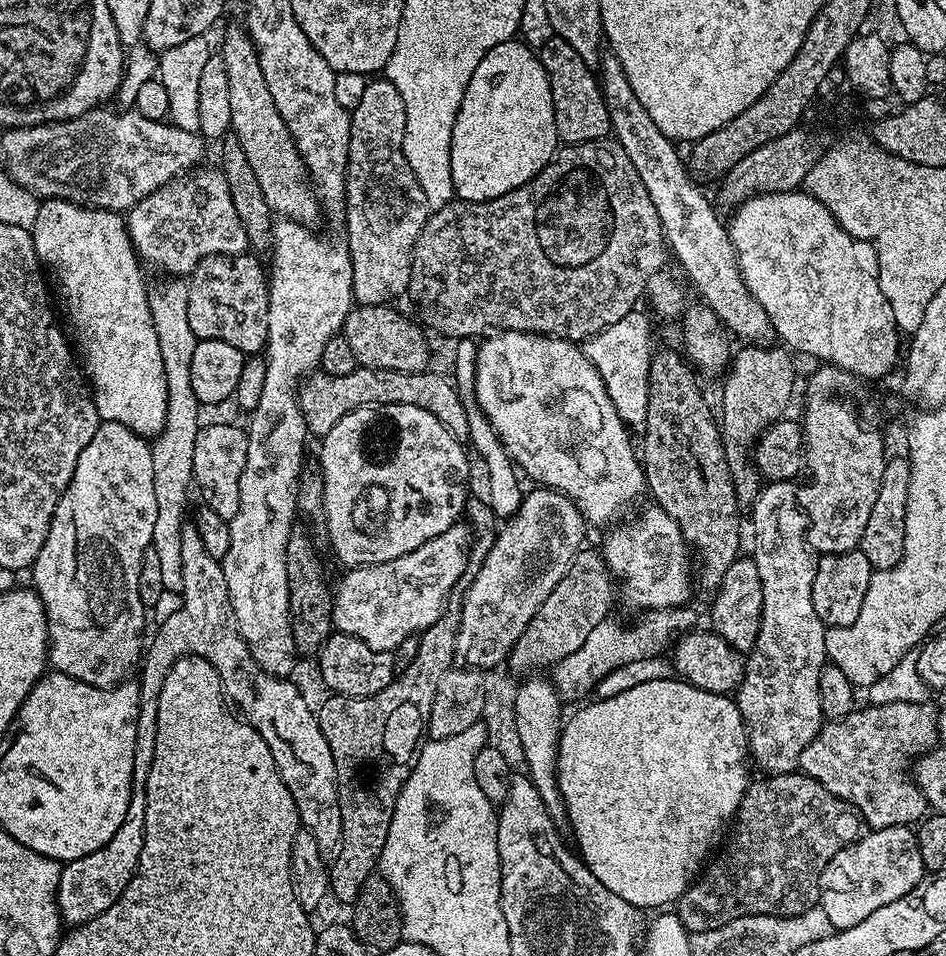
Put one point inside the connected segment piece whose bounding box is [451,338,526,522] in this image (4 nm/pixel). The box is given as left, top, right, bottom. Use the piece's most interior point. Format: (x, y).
(505, 497)

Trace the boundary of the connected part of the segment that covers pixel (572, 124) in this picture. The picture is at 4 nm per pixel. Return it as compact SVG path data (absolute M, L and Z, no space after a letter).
M555 34L539 45L538 55L542 66L548 71L557 137L565 145L605 139L612 131L612 123L597 73L588 68L582 58L578 58L578 50L574 50L570 42Z

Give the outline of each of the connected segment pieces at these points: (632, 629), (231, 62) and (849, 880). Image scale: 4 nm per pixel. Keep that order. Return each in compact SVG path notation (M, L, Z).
M690 606L645 609L639 616L640 625L626 626L609 618L594 626L578 650L553 665L550 678L565 700L584 697L598 685L599 699L613 697L645 682L669 679L674 672L669 659L656 656L688 629L695 627L696 614Z
M240 27L232 28L224 36L224 45L218 48L226 62L226 83L230 86L231 135L236 136L246 152L251 170L258 178L262 194L277 217L295 220L312 226L322 213L322 204L310 183L308 168L300 156L298 146L270 98L270 86L262 74L260 59L250 36Z
M911 827L877 828L830 858L820 876L818 907L826 910L833 929L858 926L858 922L870 918L874 910L882 910L882 906L915 893L925 876L917 833Z

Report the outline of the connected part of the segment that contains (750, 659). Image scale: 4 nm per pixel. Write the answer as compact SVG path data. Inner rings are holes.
M792 480L765 483L750 507L752 528L756 531L750 559L758 566L758 578L762 578L762 622L758 638L747 653L744 676L734 692L734 699L744 719L751 759L757 760L768 774L793 771L800 763L802 750L810 746L826 720L820 705L820 671L828 660L824 641L826 625L814 611L812 597L817 557L808 547L808 520L800 509L798 488L794 485Z

